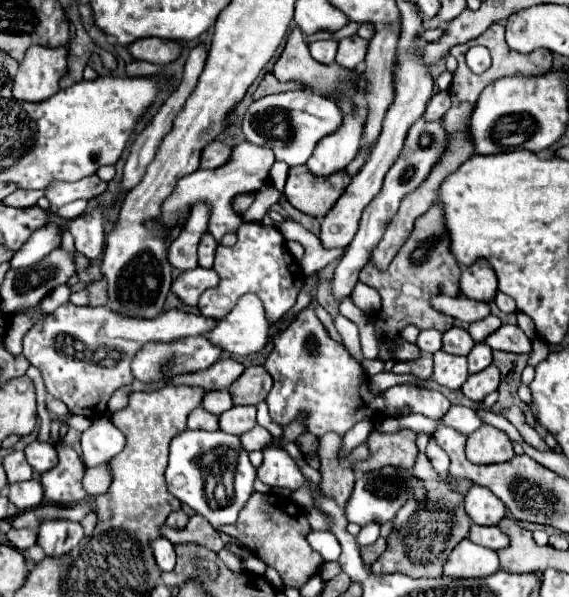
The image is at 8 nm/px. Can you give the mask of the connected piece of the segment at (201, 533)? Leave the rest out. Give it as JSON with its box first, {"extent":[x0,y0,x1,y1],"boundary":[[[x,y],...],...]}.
{"extent":[162,514,224,552],"boundary":[[[198,514],[190,518],[188,526],[184,530],[172,530],[168,526],[162,528],[162,534],[172,542],[172,544],[188,544],[188,542],[194,542],[194,544],[200,544],[200,546],[206,546],[214,552],[218,552],[220,548],[224,548],[224,542],[220,538],[220,534],[208,524],[208,520],[200,518]]]}

